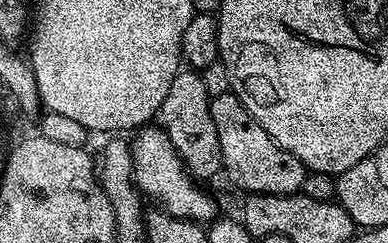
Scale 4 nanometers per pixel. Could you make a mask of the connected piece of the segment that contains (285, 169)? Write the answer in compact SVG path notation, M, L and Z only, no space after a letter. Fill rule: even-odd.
M232 91L212 96L211 113L213 114L213 126L217 126L217 140L221 142L222 171L225 176L227 172L228 178L240 188L240 193L295 194L302 189L309 170L300 160L293 158L289 150L280 148L278 142L257 123L253 114L249 114L242 96L236 96Z

